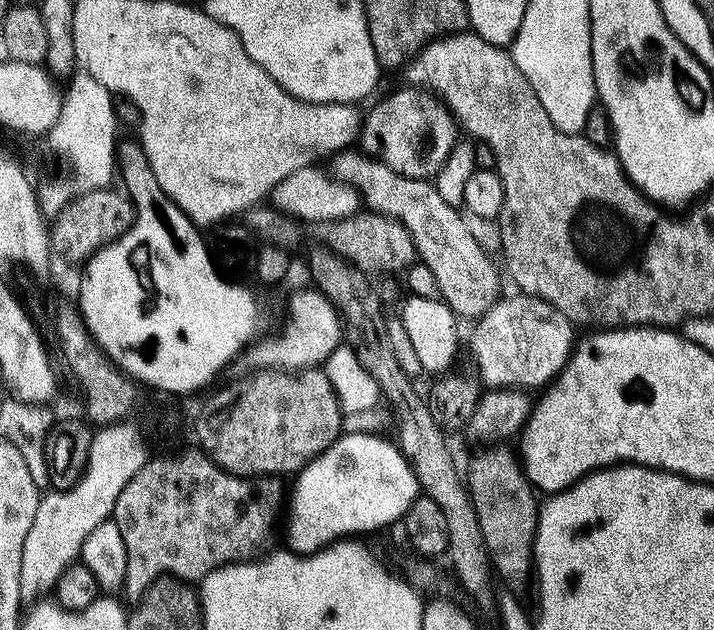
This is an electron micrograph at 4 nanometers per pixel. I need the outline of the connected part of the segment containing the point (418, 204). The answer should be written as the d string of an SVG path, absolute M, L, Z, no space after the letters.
M359 150L335 153L330 163L331 175L352 185L359 192L367 211L394 217L406 226L415 244L417 261L430 268L438 282L439 299L448 304L457 317L479 318L491 310L502 292L501 269L498 264L496 269L495 262L488 257L487 250L480 245L479 238L462 218L463 213L442 199L431 181L400 175L385 163L365 156Z

